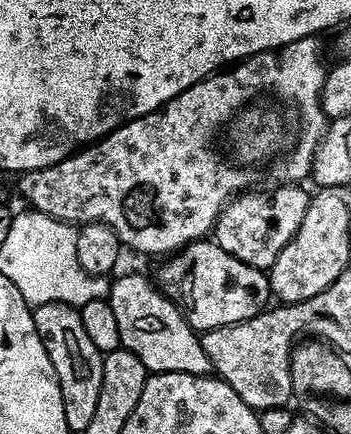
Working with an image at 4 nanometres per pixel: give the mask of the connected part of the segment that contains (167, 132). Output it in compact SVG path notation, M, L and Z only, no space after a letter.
M305 36L296 42L288 42L279 48L261 52L255 56L247 56L245 60L237 61L225 70L219 70L207 80L188 86L176 98L172 98L155 112L144 114L140 118L121 124L101 140L87 144L85 148L66 156L59 164L37 168L31 172L23 172L17 177L18 192L27 200L29 207L36 212L43 212L57 220L65 220L67 224L81 226L84 224L107 224L117 234L119 240L127 249L135 248L146 256L169 257L183 249L187 244L209 237L218 221L218 215L223 208L239 194L257 189L259 186L281 186L283 184L298 184L311 175L314 166L314 155L322 135L328 127L328 117L322 109L322 87L326 81L327 65L322 65L322 44L318 36Z

